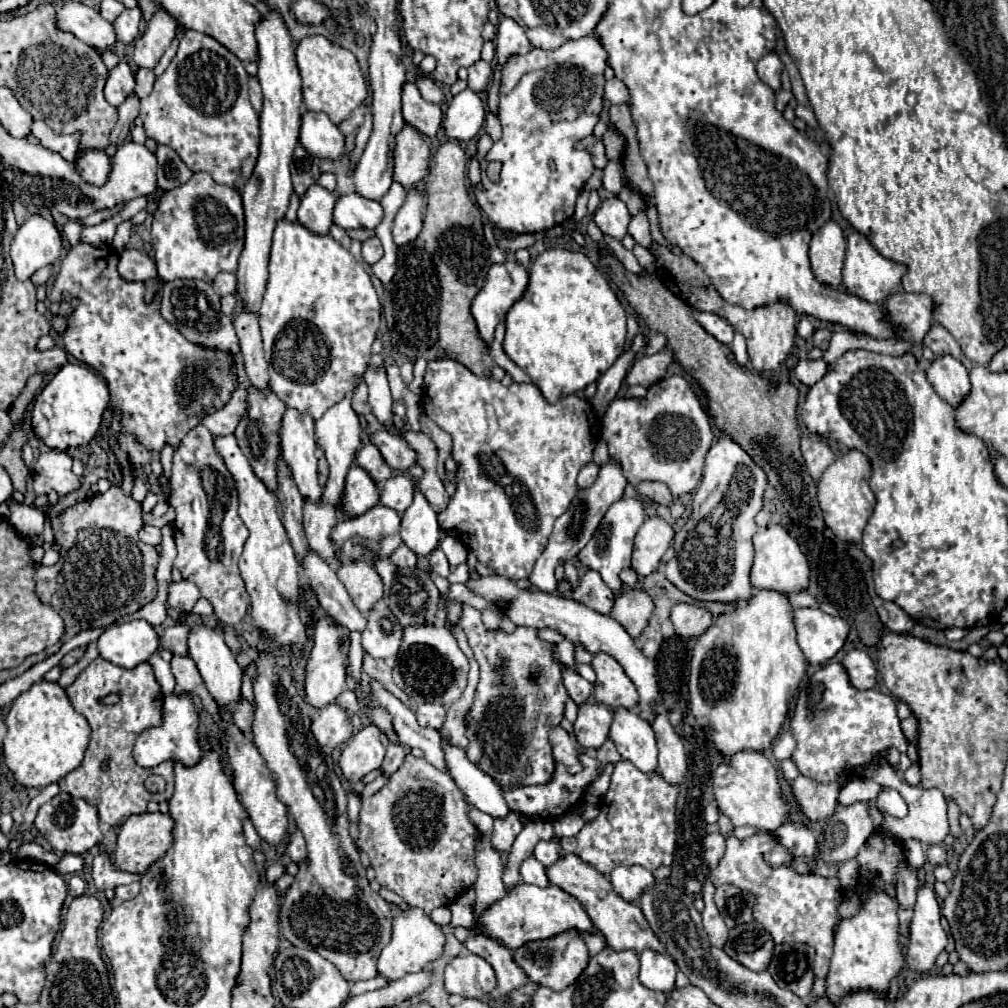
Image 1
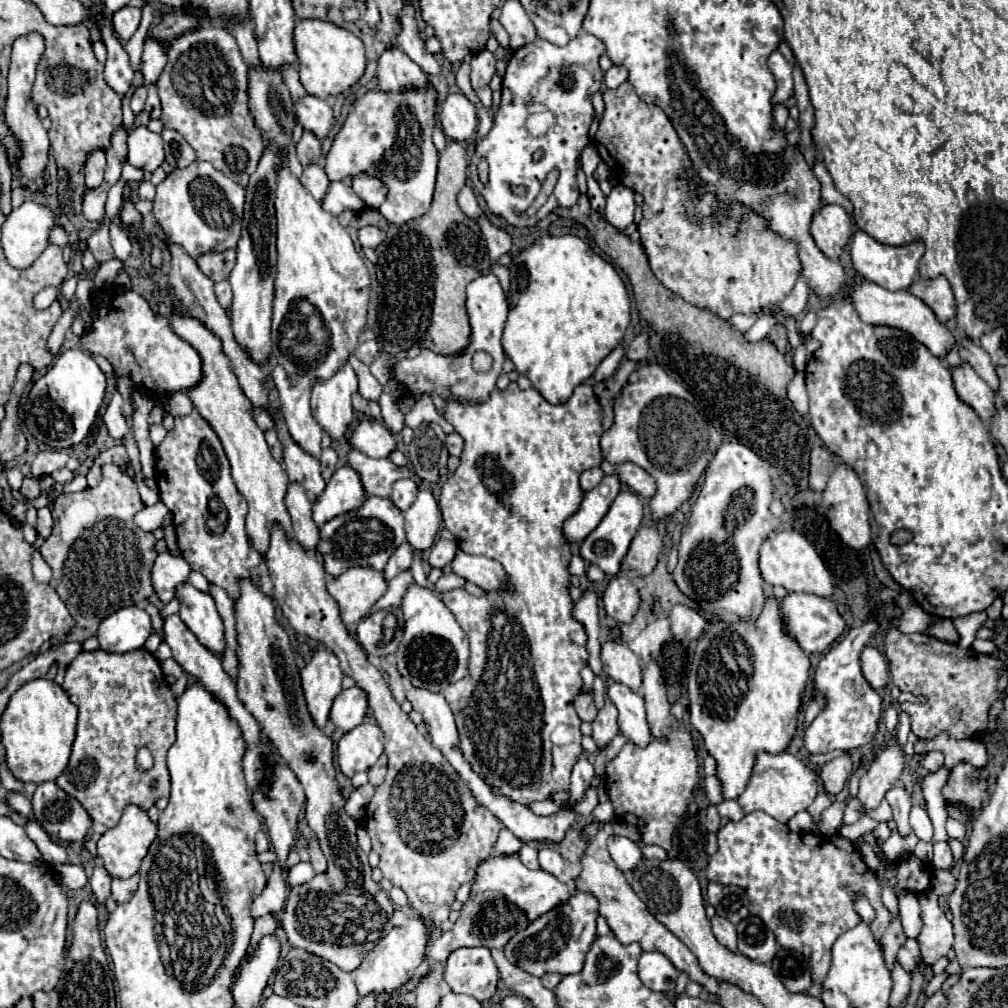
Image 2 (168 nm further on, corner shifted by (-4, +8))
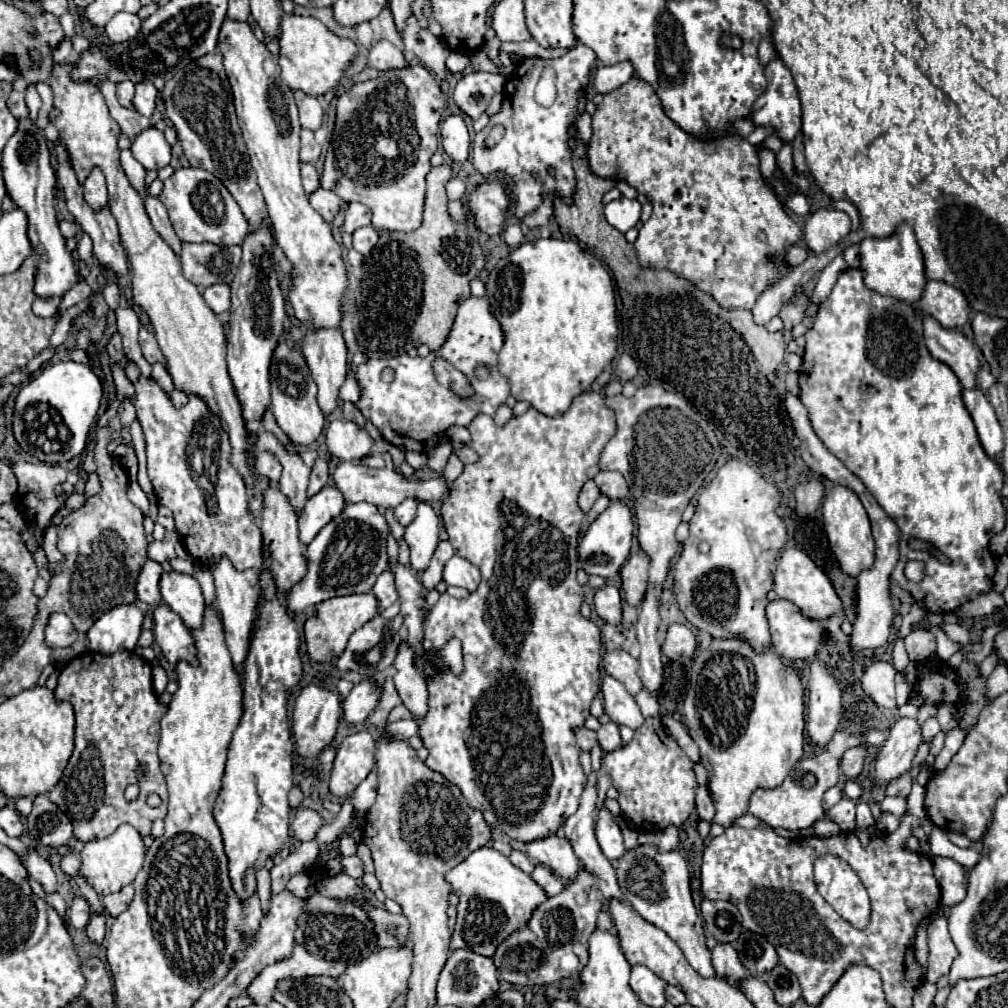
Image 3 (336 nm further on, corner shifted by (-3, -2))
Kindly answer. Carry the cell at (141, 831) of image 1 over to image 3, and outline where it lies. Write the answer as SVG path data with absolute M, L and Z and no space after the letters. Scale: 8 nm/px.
M122 824L112 836L84 844L84 848L80 850L80 876L86 878L86 882L98 892L98 896L118 892L122 886L134 882L138 870L142 868L144 852L146 850L140 834L130 824Z

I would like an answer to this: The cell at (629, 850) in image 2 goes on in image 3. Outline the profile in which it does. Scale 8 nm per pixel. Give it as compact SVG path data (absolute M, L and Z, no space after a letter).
M604 804L600 806L600 812L598 812L596 838L598 838L598 844L600 844L602 852L604 852L604 856L608 860L612 860L612 862L618 860L626 852L618 822L616 822L616 818L610 814L610 810Z

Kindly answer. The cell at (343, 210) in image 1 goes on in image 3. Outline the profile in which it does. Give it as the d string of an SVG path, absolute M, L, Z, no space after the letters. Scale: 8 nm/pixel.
M318 188L314 190L310 196L308 196L312 208L326 220L326 222L332 222L334 216L338 214L338 208L340 208L340 198L330 192L330 190L324 190L324 188Z

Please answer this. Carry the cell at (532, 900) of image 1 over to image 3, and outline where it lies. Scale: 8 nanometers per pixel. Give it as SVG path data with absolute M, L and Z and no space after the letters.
M490 846L474 850L458 866L448 870L444 878L446 882L450 882L452 892L460 898L450 950L468 948L476 954L492 956L496 946L514 930L522 928L530 920L534 908L546 900L542 888L528 874L518 870L508 860L508 856L500 854Z

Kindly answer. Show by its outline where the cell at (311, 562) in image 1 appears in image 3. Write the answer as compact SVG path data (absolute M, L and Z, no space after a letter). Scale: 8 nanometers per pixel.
M262 432L258 434L256 450L270 450L276 460L282 464L282 478L280 478L280 490L294 502L296 510L302 510L306 504L306 486L308 486L308 476L310 468L302 462L302 458L294 452L290 452L272 432Z

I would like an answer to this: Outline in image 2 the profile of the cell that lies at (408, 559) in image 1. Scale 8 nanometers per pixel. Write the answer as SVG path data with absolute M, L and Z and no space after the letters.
M403 542L403 544L393 552L393 556L389 558L389 562L385 564L385 570L383 570L385 580L391 580L391 578L395 578L397 574L409 570L409 568L411 568L411 562L413 562L413 548L411 548L409 542Z

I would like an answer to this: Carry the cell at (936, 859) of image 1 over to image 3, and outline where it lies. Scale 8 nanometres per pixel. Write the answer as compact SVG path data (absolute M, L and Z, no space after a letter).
M934 858L934 876L940 884L942 892L942 906L956 906L966 896L966 872L964 868L952 858Z

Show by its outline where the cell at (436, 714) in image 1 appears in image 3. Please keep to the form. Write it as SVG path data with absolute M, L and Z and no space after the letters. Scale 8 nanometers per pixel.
M412 718L408 720L398 720L398 722L388 722L386 724L386 734L392 740L408 740L410 736L414 736L418 732L418 726Z

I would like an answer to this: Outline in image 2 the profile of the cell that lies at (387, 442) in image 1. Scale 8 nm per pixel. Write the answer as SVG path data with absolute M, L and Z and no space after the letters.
M361 420L349 438L351 446L371 458L387 458L397 450L397 440L391 430L377 420Z

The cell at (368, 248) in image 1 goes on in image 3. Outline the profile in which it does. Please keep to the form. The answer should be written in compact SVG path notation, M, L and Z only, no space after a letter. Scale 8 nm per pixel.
M362 226L352 234L352 240L354 240L354 250L358 250L360 254L368 254L378 242L378 230L372 226Z

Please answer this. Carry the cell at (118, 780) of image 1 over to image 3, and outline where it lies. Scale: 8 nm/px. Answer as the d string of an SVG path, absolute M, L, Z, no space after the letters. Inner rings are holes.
M130 650L114 652L110 656L86 652L60 670L54 694L58 700L66 700L74 706L76 748L60 782L48 798L70 818L74 836L80 842L106 838L114 834L120 824L130 824L140 832L140 836L148 836L152 822L166 818L166 776L160 770L160 758L156 752L160 740L160 718L164 716L166 706L154 696L150 678L150 664ZM138 766L144 766L142 776L136 774ZM128 784L140 786L136 802L124 798ZM150 792L156 792L162 798L158 808L146 804Z

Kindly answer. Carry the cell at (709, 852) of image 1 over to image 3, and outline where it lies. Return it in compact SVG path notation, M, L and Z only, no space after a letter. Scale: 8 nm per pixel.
M698 786L696 788L696 812L702 820L712 820L714 814L716 814L716 808L714 808L714 802L708 794L708 788L706 786Z

